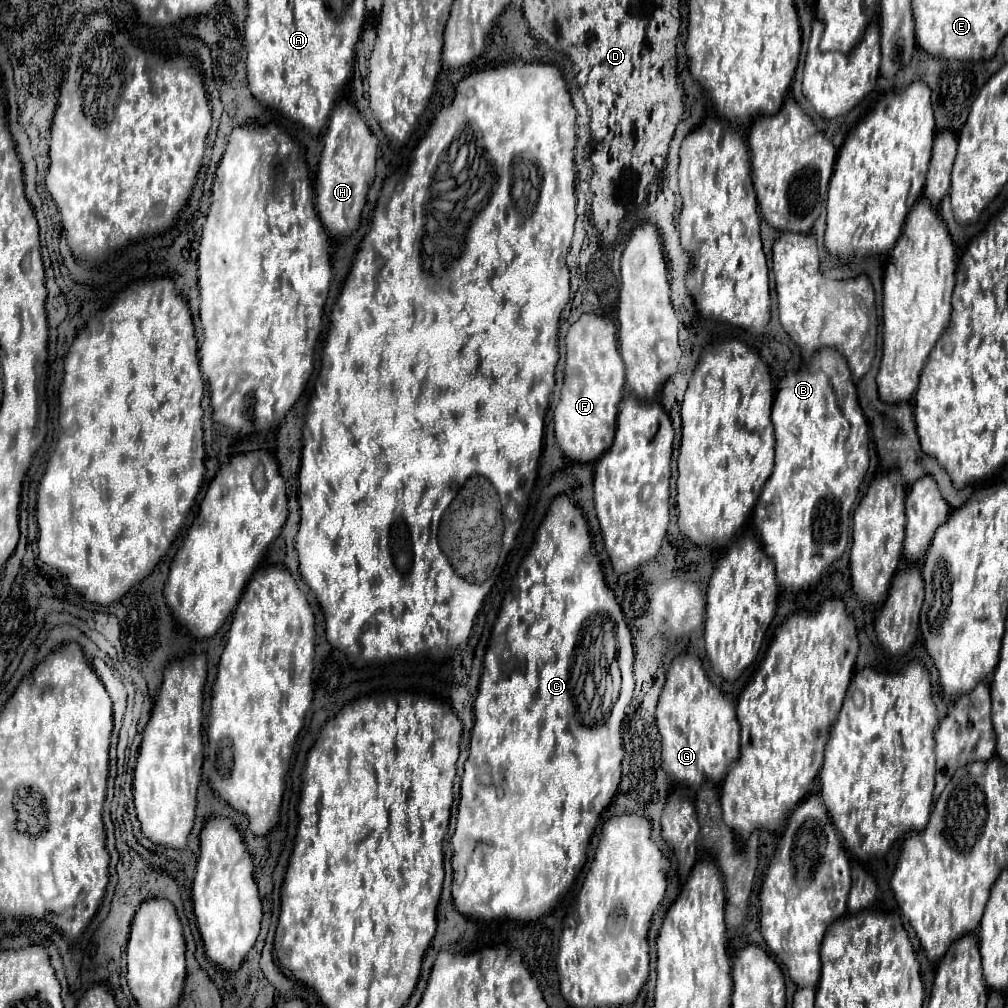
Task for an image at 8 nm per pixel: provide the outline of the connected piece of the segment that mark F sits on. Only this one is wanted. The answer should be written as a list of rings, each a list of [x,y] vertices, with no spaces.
[[[583,314],[567,338],[565,384],[555,408],[555,438],[565,456],[577,462],[597,460],[613,442],[617,406],[625,396],[625,366],[617,348],[615,324],[597,314]]]

